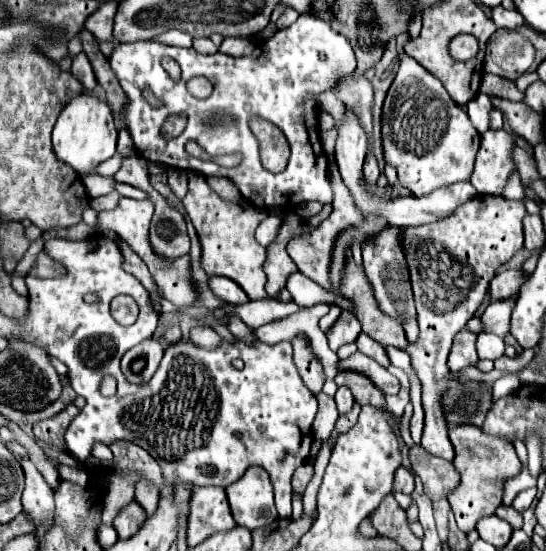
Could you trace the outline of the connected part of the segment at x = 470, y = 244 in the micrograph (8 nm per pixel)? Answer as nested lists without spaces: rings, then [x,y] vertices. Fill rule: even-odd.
[[[475,196],[455,208],[451,216],[427,226],[409,226],[401,234],[401,248],[407,260],[419,318],[419,340],[405,348],[405,352],[411,356],[411,364],[423,384],[425,430],[421,446],[433,456],[445,460],[453,460],[455,456],[455,448],[447,436],[447,420],[443,416],[443,392],[449,388],[447,356],[451,352],[453,336],[475,316],[495,270],[523,248],[521,220],[525,214],[527,210],[521,200],[513,202],[503,196]]]

